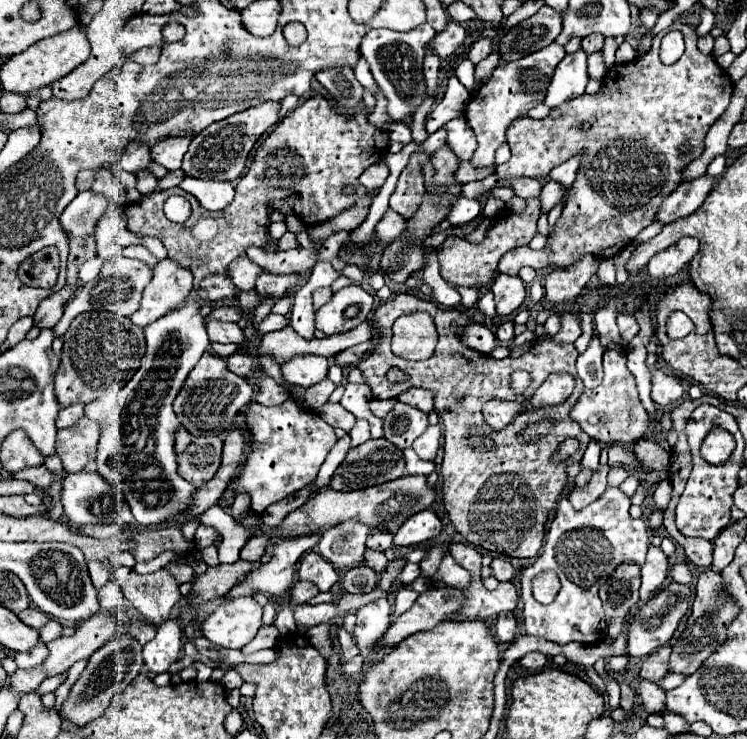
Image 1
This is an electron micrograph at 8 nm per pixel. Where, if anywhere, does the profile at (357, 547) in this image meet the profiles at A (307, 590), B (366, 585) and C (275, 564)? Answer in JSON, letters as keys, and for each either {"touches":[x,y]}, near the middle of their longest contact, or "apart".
{"A":"apart","B":{"touches":[351,567]},"C":{"touches":[319,540]}}

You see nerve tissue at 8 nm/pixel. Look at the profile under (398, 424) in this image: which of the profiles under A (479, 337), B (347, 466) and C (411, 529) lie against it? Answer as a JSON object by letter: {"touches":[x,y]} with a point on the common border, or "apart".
{"A":"apart","B":{"touches":[392,443]},"C":"apart"}

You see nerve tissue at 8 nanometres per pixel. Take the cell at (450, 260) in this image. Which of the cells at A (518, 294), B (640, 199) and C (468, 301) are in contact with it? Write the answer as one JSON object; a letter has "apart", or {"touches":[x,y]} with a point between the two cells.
{"A":{"touches":[492,280]},"B":{"touches":[506,252]},"C":{"touches":[469,287]}}

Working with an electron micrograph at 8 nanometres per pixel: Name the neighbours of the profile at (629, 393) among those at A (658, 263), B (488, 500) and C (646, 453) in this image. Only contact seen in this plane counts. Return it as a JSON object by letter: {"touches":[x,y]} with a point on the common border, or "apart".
{"A":"apart","B":{"touches":[575,404]},"C":{"touches":[637,440]}}

